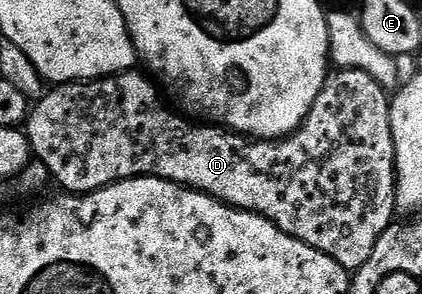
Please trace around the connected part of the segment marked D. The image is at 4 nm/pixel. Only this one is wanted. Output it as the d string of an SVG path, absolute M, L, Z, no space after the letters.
M337 69L329 73L316 98L313 100L309 112L304 117L302 125L292 134L279 140L253 140L251 137L229 130L219 124L201 124L196 120L189 120L183 113L175 109L167 110L160 103L156 95L157 87L147 82L137 72L110 74L106 78L94 78L87 82L65 82L49 89L31 107L26 119L26 133L28 142L32 145L35 161L41 162L47 168L49 175L61 186L61 191L70 194L89 194L94 190L101 190L112 182L125 182L127 178L161 178L167 182L177 182L179 186L189 186L191 190L200 190L224 202L227 206L234 206L238 210L250 210L254 214L261 214L270 219L282 232L310 244L310 248L318 248L326 256L330 256L340 266L349 272L354 272L366 260L370 260L370 252L374 252L374 244L378 244L378 236L391 226L397 217L396 208L396 153L394 152L393 136L390 132L390 105L389 95L383 86L364 71L351 69Z

